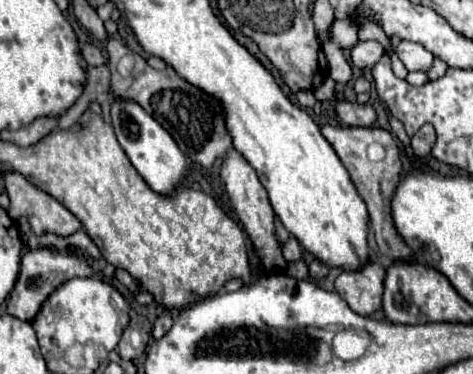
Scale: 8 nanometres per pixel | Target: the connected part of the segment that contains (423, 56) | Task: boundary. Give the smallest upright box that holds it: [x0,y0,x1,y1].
[394,41,434,71]

